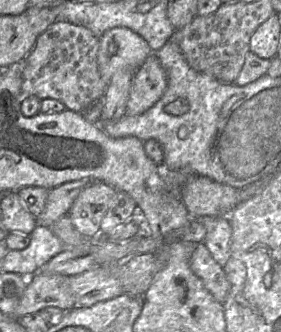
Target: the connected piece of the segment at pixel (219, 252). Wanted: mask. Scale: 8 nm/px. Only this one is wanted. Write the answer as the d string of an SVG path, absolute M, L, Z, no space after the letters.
M204 217L192 219L202 219L207 229L207 234L203 243L211 253L213 259L221 267L224 267L230 257L231 237L232 237L232 228L229 223L228 217Z

